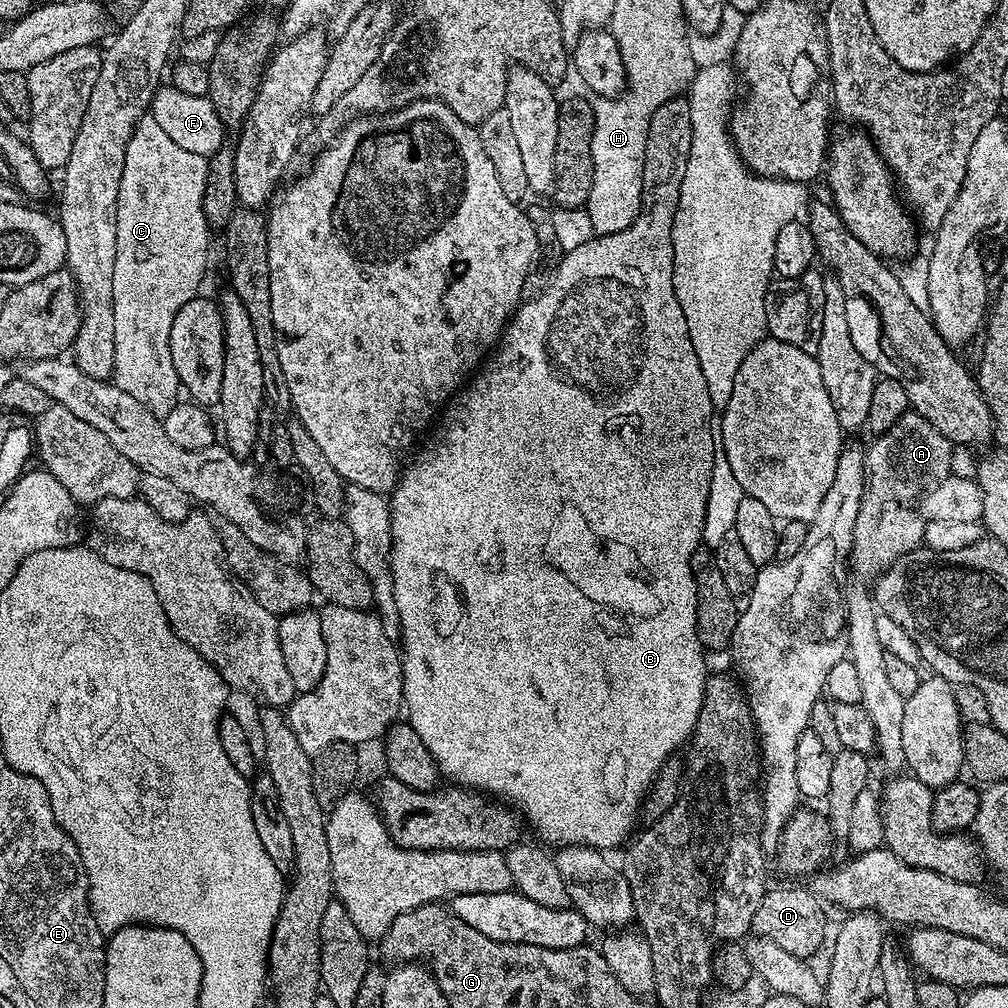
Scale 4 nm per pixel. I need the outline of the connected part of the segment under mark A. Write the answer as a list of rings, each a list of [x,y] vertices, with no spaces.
[[[911,410],[902,414],[890,430],[879,433],[876,440],[864,452],[865,488],[862,490],[861,506],[858,508],[857,521],[854,522],[853,546],[850,564],[856,567],[860,576],[875,577],[887,568],[893,567],[899,556],[913,552],[921,547],[924,538],[925,519],[918,511],[918,501],[925,491],[941,483],[953,471],[952,451],[954,445],[933,426],[922,414]]]

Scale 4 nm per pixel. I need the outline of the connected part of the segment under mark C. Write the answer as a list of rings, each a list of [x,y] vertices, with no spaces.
[[[145,115],[132,132],[130,146],[126,146],[126,162],[122,166],[122,180],[118,186],[118,214],[116,215],[118,246],[114,254],[114,366],[116,367],[114,382],[119,388],[126,390],[126,394],[138,398],[138,402],[142,402],[142,406],[146,406],[151,415],[161,418],[178,402],[176,392],[181,391],[180,379],[174,370],[174,362],[170,358],[170,326],[174,326],[174,318],[178,314],[178,310],[182,310],[182,306],[186,306],[186,302],[190,302],[196,297],[198,284],[204,273],[210,268],[207,258],[210,225],[204,217],[204,207],[202,206],[207,181],[208,160],[198,154],[190,154],[190,150],[182,150],[182,146],[178,146],[178,142],[171,140],[170,134],[166,134],[166,130],[162,130],[162,126],[158,126],[158,122],[152,115]]]

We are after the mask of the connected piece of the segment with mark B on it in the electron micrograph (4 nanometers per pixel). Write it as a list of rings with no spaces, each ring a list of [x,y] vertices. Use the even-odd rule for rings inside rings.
[[[679,95],[670,102],[662,102],[662,106],[654,110],[654,118],[650,118],[650,130],[646,138],[646,158],[642,170],[640,213],[636,216],[636,221],[626,230],[618,230],[618,234],[595,235],[590,242],[578,246],[578,250],[565,252],[556,272],[551,273],[549,280],[552,281],[533,300],[525,299],[512,313],[511,320],[500,333],[496,347],[481,363],[475,375],[448,401],[438,423],[431,429],[432,437],[425,442],[424,449],[420,453],[419,451],[415,453],[416,461],[413,464],[411,461],[401,471],[400,481],[390,493],[388,509],[392,527],[392,581],[394,582],[394,602],[398,602],[398,618],[400,619],[398,644],[402,649],[403,707],[406,709],[407,723],[412,725],[418,738],[426,742],[426,750],[430,750],[434,762],[440,768],[441,777],[448,779],[449,776],[453,785],[483,792],[511,806],[523,817],[527,827],[529,824],[541,836],[539,839],[548,846],[556,844],[555,846],[609,850],[608,848],[618,847],[620,843],[623,845],[633,835],[632,827],[638,824],[638,813],[641,811],[644,797],[652,781],[659,774],[660,767],[677,751],[675,748],[680,743],[683,745],[691,737],[692,731],[696,728],[698,714],[702,710],[704,683],[709,678],[709,672],[703,662],[706,650],[698,642],[696,629],[696,587],[692,573],[692,555],[694,550],[702,544],[700,535],[706,518],[706,498],[714,470],[714,454],[718,449],[714,446],[714,438],[710,434],[710,422],[714,419],[710,390],[706,390],[706,378],[702,374],[702,366],[698,366],[698,354],[694,354],[694,342],[686,326],[686,314],[682,314],[682,306],[678,306],[678,294],[674,294],[674,246],[672,245],[674,214],[678,210],[678,198],[682,194],[682,178],[686,178],[686,162],[689,158],[690,106],[687,99]]]

